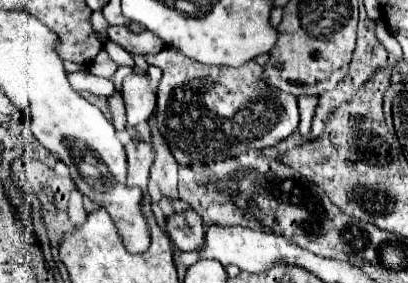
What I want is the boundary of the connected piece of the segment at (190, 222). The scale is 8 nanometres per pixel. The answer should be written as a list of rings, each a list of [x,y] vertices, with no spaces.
[[[193,208],[167,216],[167,236],[171,238],[173,246],[179,250],[193,252],[197,244],[201,244],[201,236],[205,236],[205,224]]]

